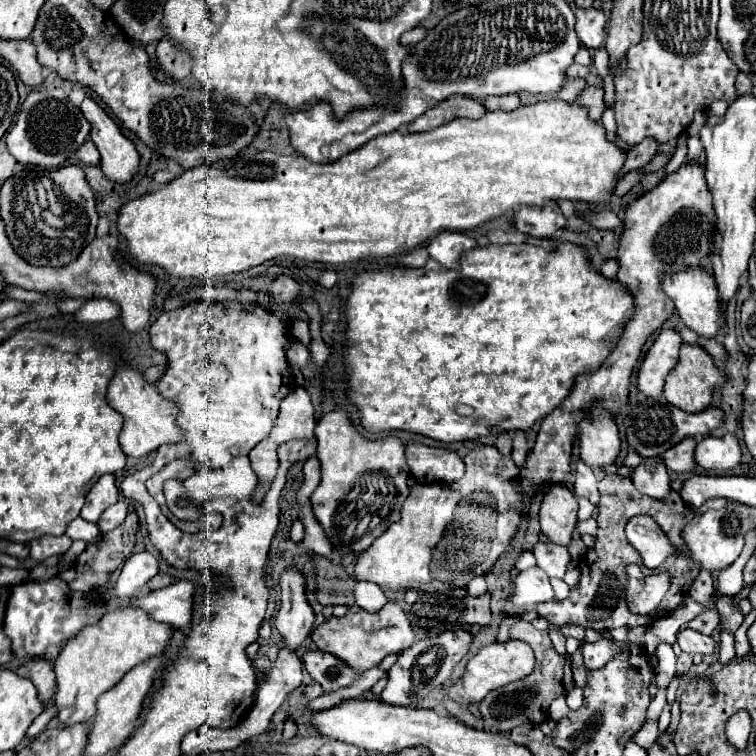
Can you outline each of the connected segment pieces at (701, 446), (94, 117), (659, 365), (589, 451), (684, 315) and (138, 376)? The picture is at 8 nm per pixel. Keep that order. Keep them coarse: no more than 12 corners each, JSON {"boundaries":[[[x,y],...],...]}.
{"boundaries":[[[732,433],[706,437],[696,463],[706,471],[740,465],[740,441]],[[92,99],[80,111],[92,127],[104,175],[132,179],[138,151]],[[662,329],[638,371],[638,389],[660,397],[682,337]],[[592,409],[580,423],[580,457],[590,469],[616,463],[620,433],[612,415]],[[706,269],[664,277],[680,319],[700,337],[726,327]],[[123,362],[108,403],[124,417],[130,457],[184,439],[180,405]]]}

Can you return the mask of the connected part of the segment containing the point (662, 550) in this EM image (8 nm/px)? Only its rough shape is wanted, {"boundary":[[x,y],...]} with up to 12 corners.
{"boundary":[[648,515],[626,523],[626,537],[648,569],[678,553]]}

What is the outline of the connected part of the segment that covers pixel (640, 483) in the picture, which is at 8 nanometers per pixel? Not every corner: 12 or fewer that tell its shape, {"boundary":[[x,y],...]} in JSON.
{"boundary":[[640,463],[630,477],[652,499],[672,491],[666,467]]}

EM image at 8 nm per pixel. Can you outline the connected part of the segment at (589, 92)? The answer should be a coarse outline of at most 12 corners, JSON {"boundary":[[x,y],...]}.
{"boundary":[[586,87],[578,103],[590,109],[590,117],[598,121],[604,111],[604,89]]}

